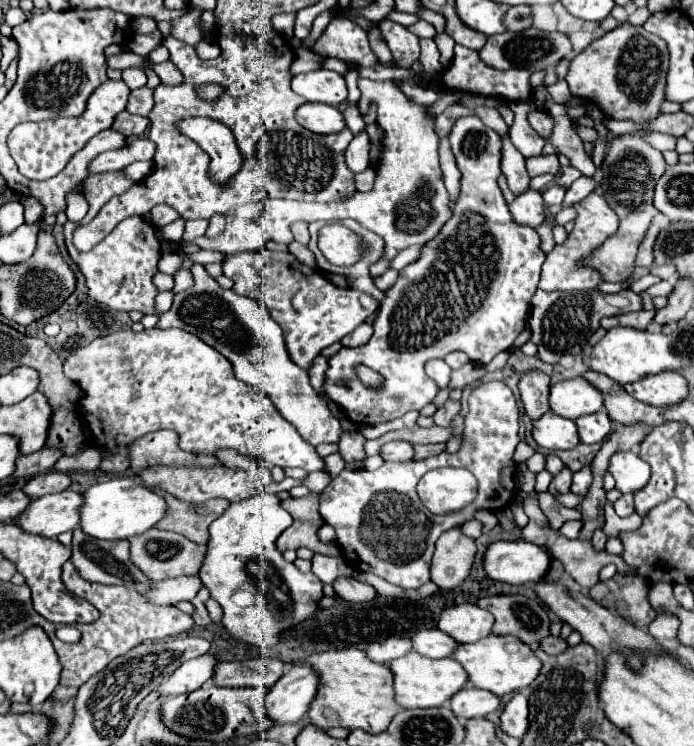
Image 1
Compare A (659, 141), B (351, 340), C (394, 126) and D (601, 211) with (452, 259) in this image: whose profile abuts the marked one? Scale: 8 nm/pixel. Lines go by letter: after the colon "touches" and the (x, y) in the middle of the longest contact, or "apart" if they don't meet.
A: apart
B: touches (363, 344)
C: touches (440, 229)
D: touches (541, 270)

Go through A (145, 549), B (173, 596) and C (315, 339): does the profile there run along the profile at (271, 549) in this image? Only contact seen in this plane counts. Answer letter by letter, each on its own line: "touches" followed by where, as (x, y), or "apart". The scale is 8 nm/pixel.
A: touches (203, 559)
B: touches (201, 580)
C: apart

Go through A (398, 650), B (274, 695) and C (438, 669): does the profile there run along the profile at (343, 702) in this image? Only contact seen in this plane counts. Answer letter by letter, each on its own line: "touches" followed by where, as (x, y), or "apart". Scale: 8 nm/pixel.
A: touches (372, 659)
B: touches (317, 686)
C: touches (393, 687)

